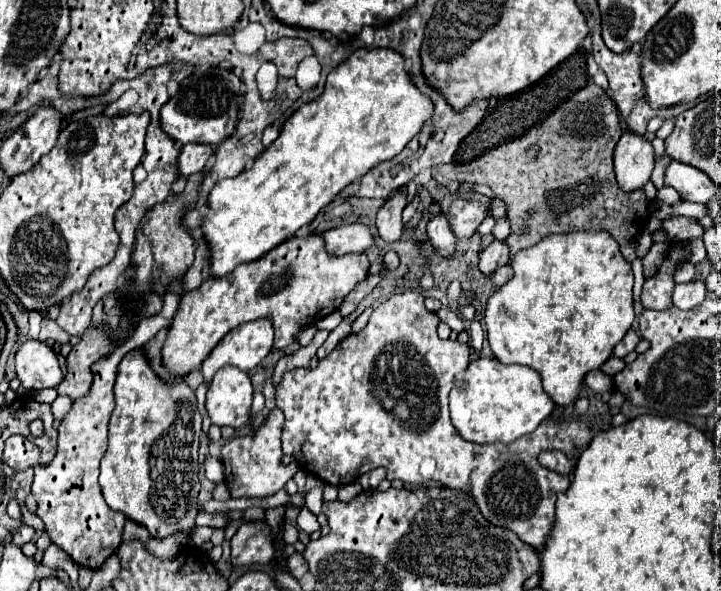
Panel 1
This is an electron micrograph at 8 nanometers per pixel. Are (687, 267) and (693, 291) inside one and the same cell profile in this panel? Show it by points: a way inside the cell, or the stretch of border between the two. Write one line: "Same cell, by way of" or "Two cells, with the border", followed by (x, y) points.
Two cells, with the border (677, 283), (693, 282), (694, 280), (700, 278)

